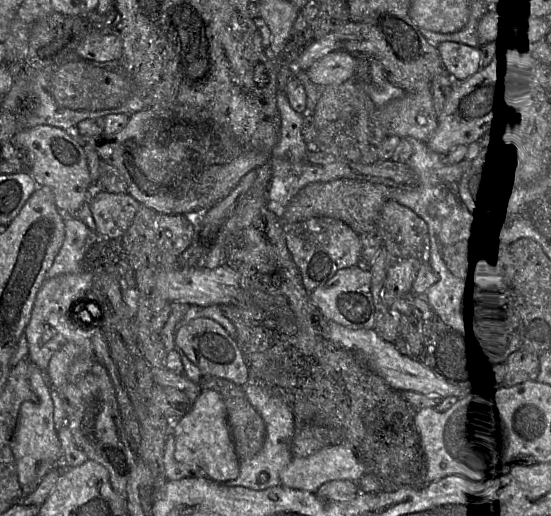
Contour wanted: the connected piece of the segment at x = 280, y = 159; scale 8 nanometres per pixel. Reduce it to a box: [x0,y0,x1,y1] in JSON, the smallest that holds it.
[265,91,337,218]

